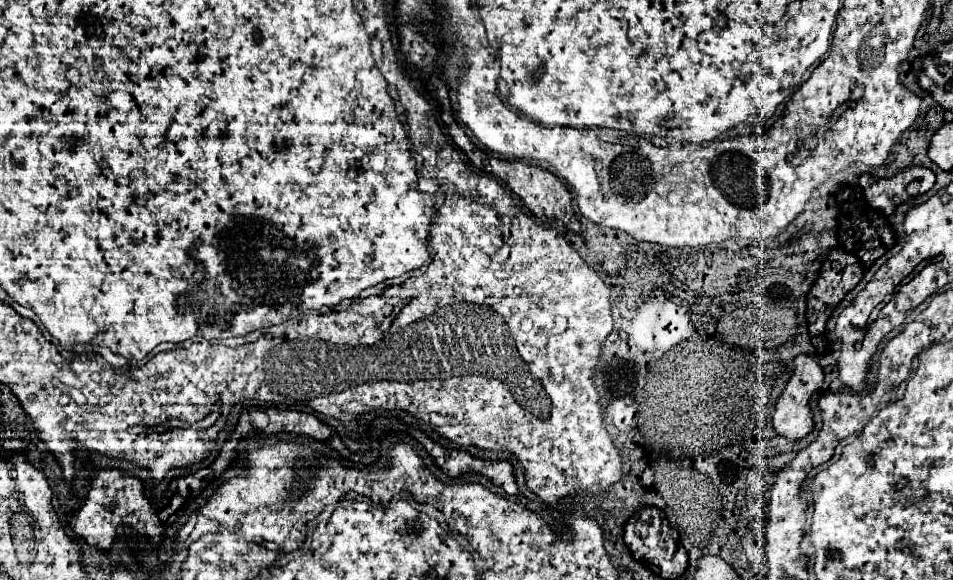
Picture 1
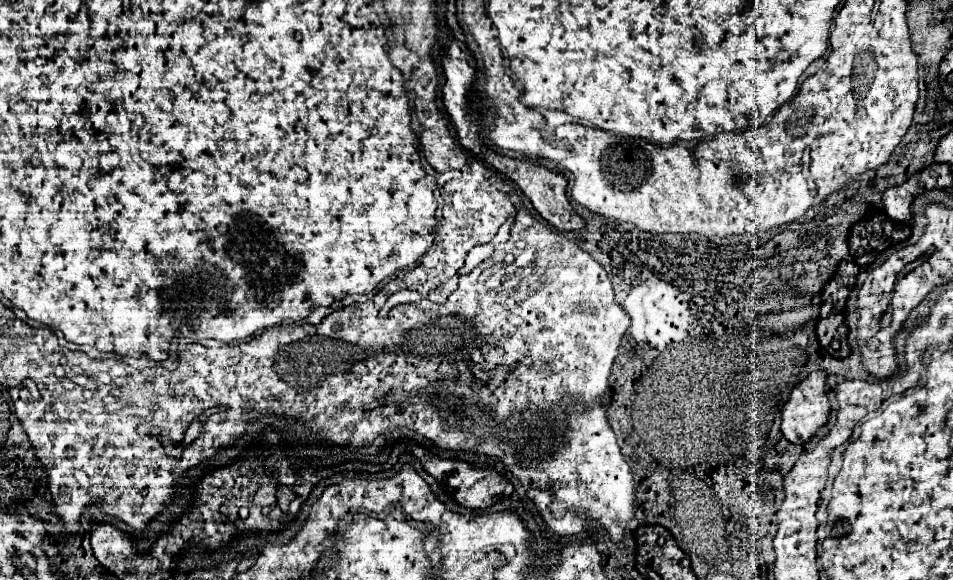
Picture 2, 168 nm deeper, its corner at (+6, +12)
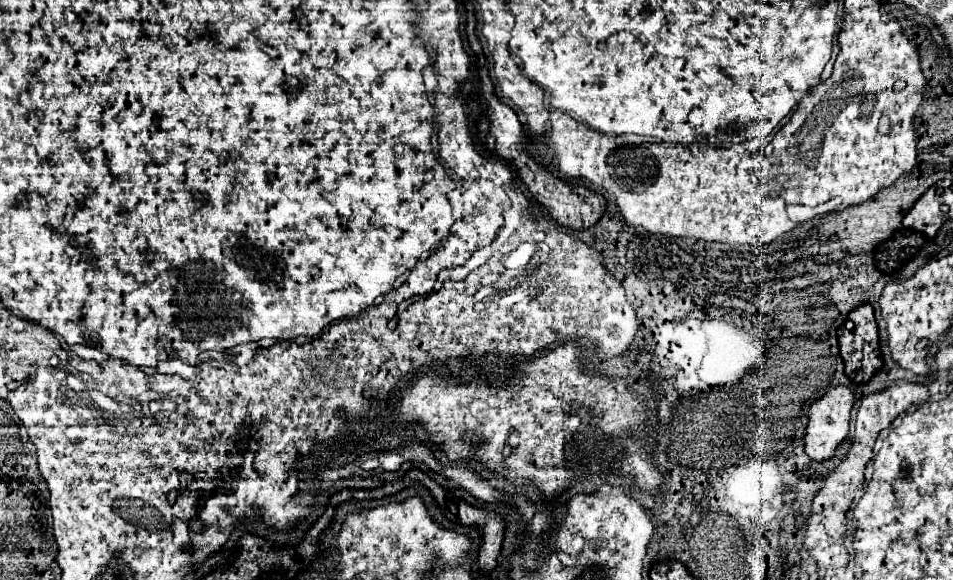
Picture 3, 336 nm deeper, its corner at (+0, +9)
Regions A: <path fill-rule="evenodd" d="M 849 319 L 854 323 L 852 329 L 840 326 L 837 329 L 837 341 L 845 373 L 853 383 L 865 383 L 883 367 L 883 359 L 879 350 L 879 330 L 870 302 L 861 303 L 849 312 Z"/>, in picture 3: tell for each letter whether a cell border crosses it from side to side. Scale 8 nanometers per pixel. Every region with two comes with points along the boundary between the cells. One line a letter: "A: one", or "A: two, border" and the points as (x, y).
A: one

